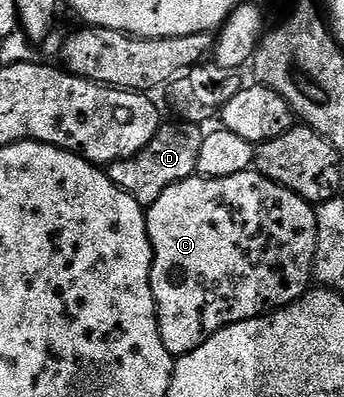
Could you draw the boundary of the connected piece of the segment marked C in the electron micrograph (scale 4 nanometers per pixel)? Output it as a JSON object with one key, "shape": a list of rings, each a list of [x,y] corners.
{"shape":[[[252,169],[233,173],[233,177],[221,177],[220,179],[192,177],[177,185],[169,185],[169,189],[165,189],[165,193],[161,193],[161,197],[157,197],[157,201],[153,201],[153,205],[146,208],[145,214],[151,242],[151,288],[155,298],[155,310],[159,317],[159,332],[165,349],[169,349],[172,357],[187,355],[205,341],[209,341],[213,333],[229,325],[256,319],[259,315],[268,315],[270,311],[278,311],[280,307],[287,307],[293,301],[306,295],[312,286],[315,254],[317,253],[315,207],[305,202],[297,193],[285,189],[279,183],[274,183],[268,175],[263,175],[260,171]]]}

